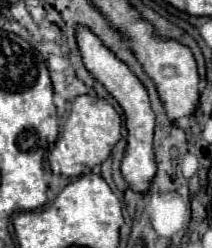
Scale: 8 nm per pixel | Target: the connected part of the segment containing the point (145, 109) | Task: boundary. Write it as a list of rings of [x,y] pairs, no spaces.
[[[83,27],[77,29],[77,43],[79,43],[79,51],[83,55],[85,67],[93,73],[93,77],[97,81],[101,81],[107,87],[107,91],[123,107],[125,125],[129,129],[129,143],[127,143],[127,149],[125,149],[125,159],[121,163],[123,177],[131,185],[131,189],[135,189],[139,193],[145,193],[147,187],[149,187],[149,181],[155,175],[155,161],[153,161],[155,117],[153,117],[153,111],[151,111],[151,105],[149,105],[147,91],[141,85],[141,81],[131,73],[131,69],[123,61],[119,61],[113,53],[109,53],[109,49],[99,41],[99,37],[95,37],[89,29],[83,29]]]

